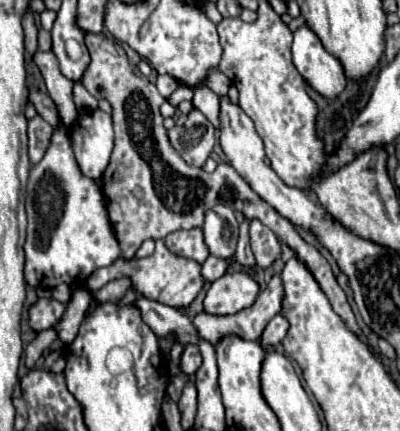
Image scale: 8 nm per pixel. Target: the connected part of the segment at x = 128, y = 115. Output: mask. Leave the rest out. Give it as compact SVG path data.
M87 33L85 41L89 47L91 65L87 67L81 83L91 95L95 95L97 99L107 99L113 105L115 149L109 167L103 173L103 197L123 257L135 257L135 251L145 239L165 239L173 231L201 227L205 219L205 211L213 209L213 203L227 205L233 211L243 213L247 219L259 219L283 243L295 249L299 259L315 275L323 293L331 301L335 313L343 317L343 321L349 325L353 333L363 337L359 325L355 323L355 315L347 303L347 295L339 287L329 261L315 247L307 245L295 231L293 223L281 217L269 203L265 203L229 163L219 163L219 167L213 173L205 173L203 169L189 167L173 151L173 147L169 147L167 133L163 127L163 117L159 113L159 107L165 99L157 91L157 87L133 73L127 53L109 35Z

